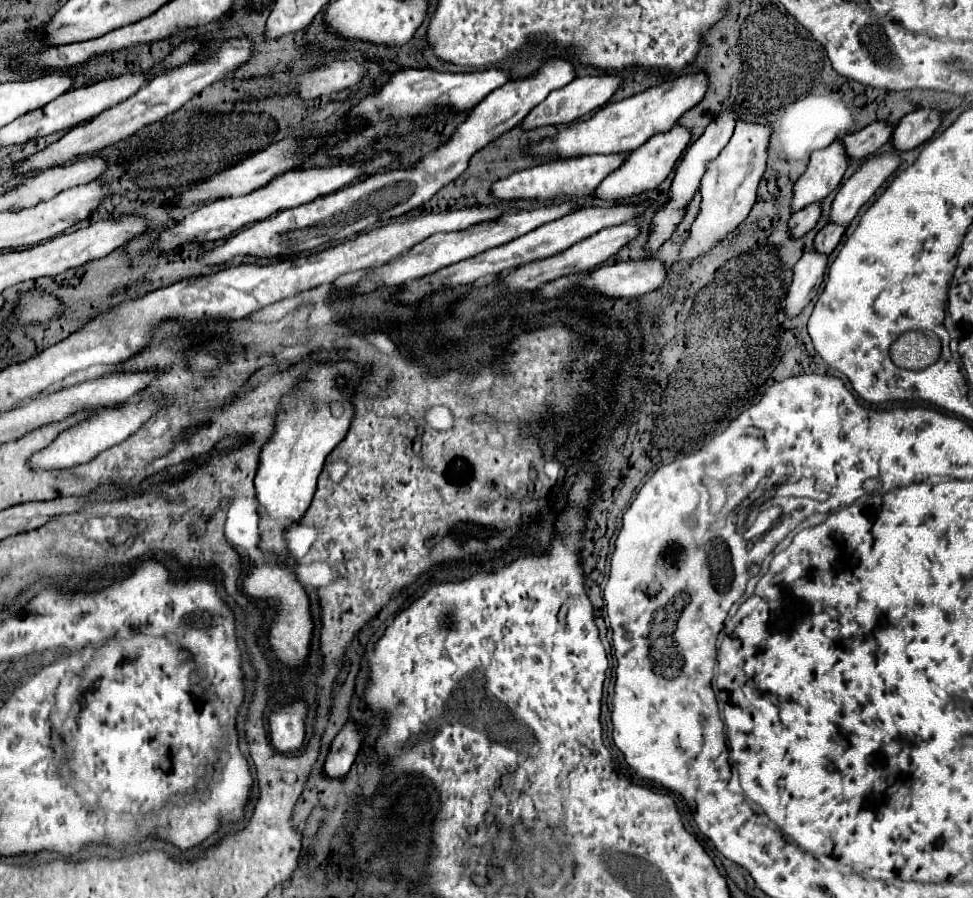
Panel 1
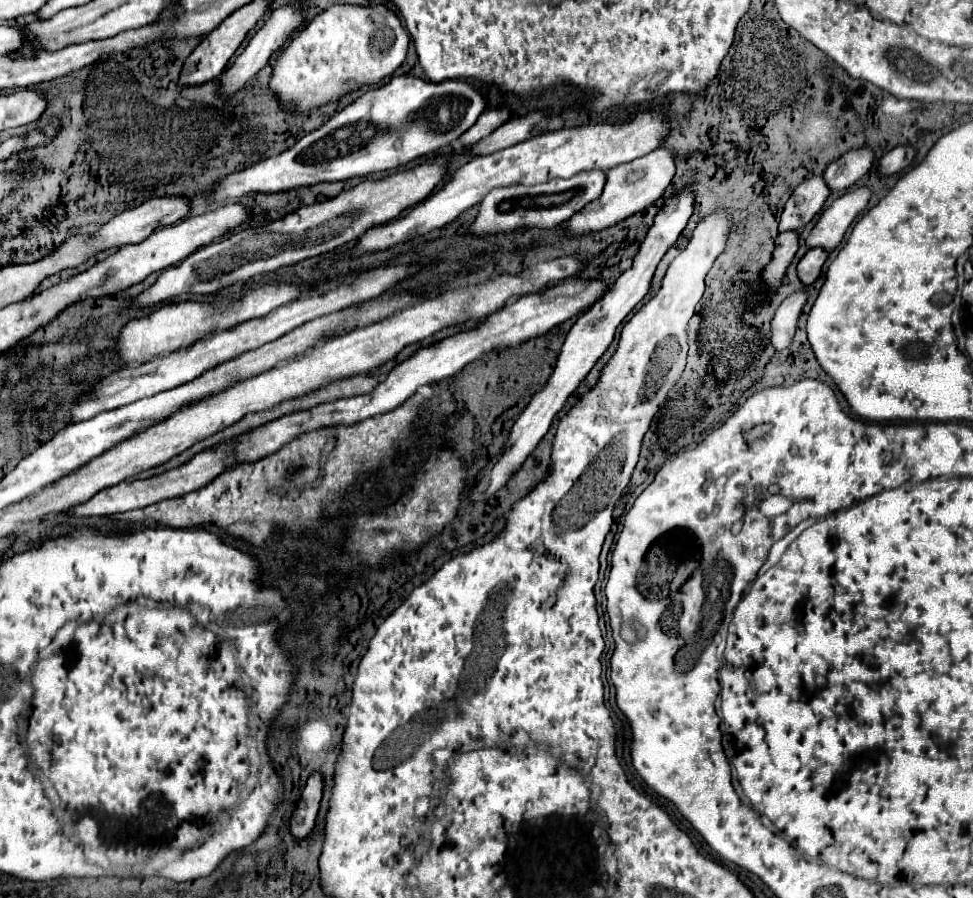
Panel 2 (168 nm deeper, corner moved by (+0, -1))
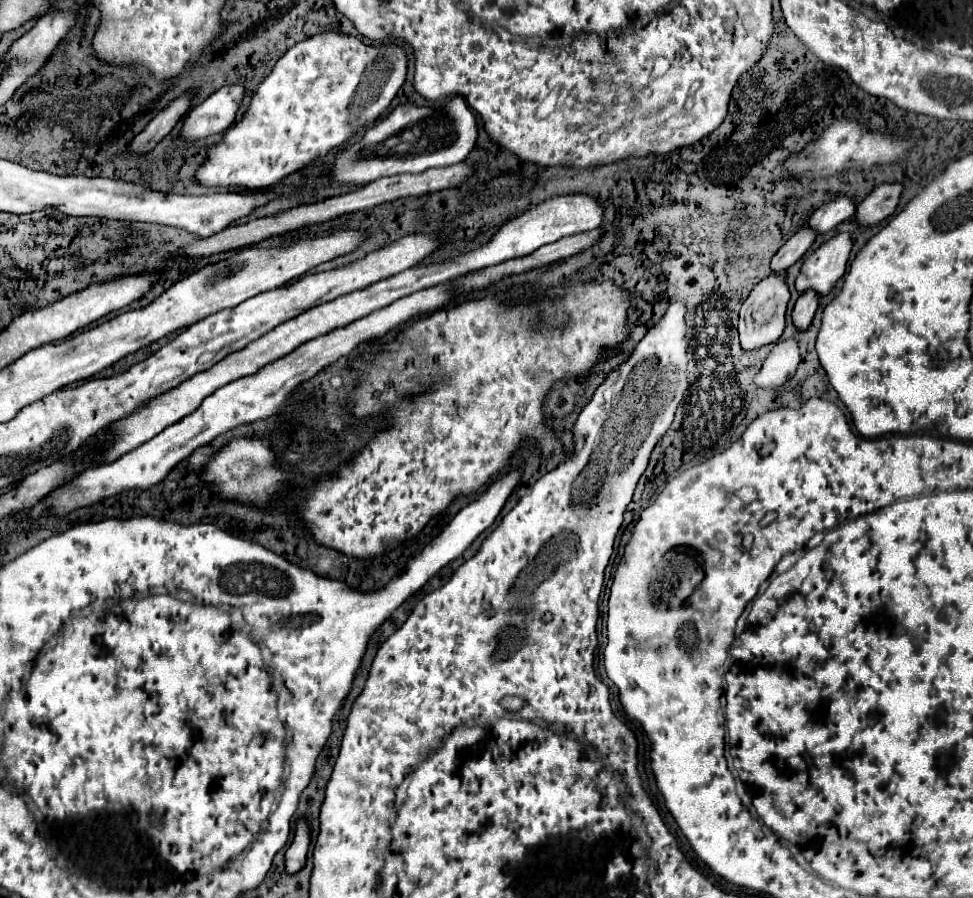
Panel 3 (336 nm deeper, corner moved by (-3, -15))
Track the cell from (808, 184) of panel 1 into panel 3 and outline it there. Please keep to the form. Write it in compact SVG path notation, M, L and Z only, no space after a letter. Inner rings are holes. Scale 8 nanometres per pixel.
M806 223L802 225L780 249L778 253L772 257L772 269L782 273L786 271L792 263L796 263L808 249L810 245L814 243L816 239L816 231L812 231L812 227Z

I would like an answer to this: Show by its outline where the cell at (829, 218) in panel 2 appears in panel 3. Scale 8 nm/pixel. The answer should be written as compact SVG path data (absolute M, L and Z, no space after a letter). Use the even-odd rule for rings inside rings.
M846 231L824 241L810 257L804 259L804 265L796 279L798 293L806 289L814 289L820 297L830 293L834 283L846 271L850 251L852 251L852 235Z

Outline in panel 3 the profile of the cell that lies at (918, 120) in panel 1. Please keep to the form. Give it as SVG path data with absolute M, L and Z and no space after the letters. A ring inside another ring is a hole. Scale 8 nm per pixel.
M884 183L874 187L874 191L858 203L856 221L862 225L876 225L896 211L902 193L900 183Z

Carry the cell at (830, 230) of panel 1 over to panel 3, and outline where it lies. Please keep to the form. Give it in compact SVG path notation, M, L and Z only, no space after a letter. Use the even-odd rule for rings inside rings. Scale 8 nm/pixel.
M810 291L810 293L800 293L798 301L796 301L796 307L792 311L792 319L794 319L794 325L796 329L806 329L810 323L812 323L812 317L818 309L818 297L816 297L816 291Z

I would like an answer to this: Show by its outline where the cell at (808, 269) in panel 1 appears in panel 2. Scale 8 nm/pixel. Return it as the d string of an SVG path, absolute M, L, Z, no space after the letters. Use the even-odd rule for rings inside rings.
M807 287L799 293L793 293L789 299L785 299L781 303L781 307L777 309L773 321L771 321L771 345L773 349L779 353L783 349L787 349L793 341L793 335L797 331L797 319L801 315L803 305L807 303Z

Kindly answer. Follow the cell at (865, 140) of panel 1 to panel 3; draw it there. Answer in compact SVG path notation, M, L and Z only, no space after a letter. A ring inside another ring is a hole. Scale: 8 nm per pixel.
M838 195L834 197L832 201L820 205L812 217L808 219L808 223L812 223L812 227L818 231L818 233L828 233L832 231L838 223L842 223L844 219L852 217L856 211L856 205L852 201L852 197L848 195Z

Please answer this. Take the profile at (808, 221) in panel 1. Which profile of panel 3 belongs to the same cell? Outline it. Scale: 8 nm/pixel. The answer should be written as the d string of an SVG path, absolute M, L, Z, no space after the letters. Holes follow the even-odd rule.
M772 271L766 279L762 279L746 297L746 301L742 303L740 309L740 325L738 325L738 333L740 333L740 343L744 349L756 349L768 343L774 343L782 331L784 331L784 313L786 313L786 305L790 299L790 291L786 285L786 273L784 275L776 275L776 271Z

